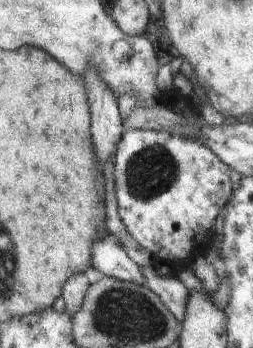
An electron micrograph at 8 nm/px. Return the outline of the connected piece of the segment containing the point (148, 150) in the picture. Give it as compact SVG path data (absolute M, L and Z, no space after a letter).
M149 128L134 129L123 132L123 137L120 143L116 146L115 154L115 187L117 190L117 203L119 204L119 216L123 225L126 227L128 234L146 251L151 254L151 257L158 263L166 263L173 265L176 262L183 262L189 260L193 256L205 254L211 247L211 234L213 234L213 226L217 222L217 216L221 212L221 208L225 206L225 202L229 200L231 195L231 178L229 178L229 166L223 160L219 160L219 156L211 150L211 148L204 146L203 143L189 137L188 135L179 135L168 133L167 131L155 131Z

